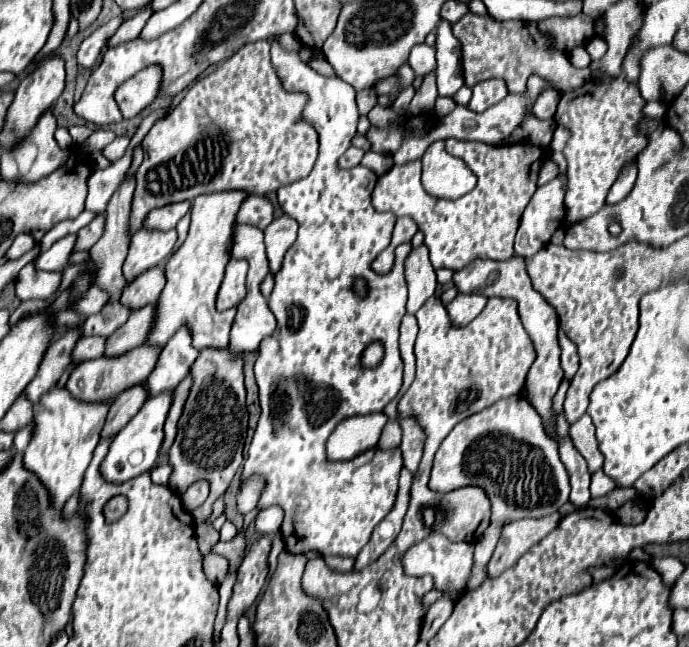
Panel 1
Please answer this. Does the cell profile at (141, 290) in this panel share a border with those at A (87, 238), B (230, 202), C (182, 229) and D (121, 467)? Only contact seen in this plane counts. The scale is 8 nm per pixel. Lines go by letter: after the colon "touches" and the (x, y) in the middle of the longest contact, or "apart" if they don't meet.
A: apart
B: touches (165, 282)
C: apart
D: apart

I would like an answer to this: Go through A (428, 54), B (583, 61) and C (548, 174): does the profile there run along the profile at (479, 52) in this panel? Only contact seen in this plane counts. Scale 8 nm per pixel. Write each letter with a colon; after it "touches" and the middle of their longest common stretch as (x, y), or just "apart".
A: apart
B: touches (572, 64)
C: apart

